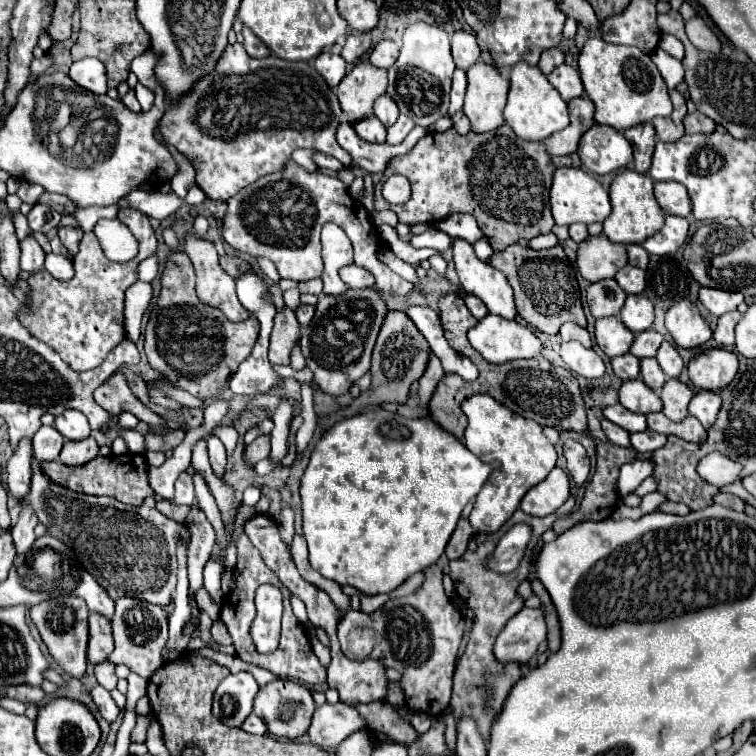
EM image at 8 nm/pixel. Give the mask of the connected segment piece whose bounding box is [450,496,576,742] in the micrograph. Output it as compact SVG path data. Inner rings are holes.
M570 496L558 512L544 516L544 518L534 518L534 516L524 514L522 510L516 510L512 514L512 518L498 532L472 536L464 556L460 560L450 562L450 576L454 578L456 592L466 600L468 608L472 608L476 612L474 628L470 632L470 640L466 644L464 654L460 656L460 660L456 664L454 688L452 688L452 698L450 698L450 712L454 714L456 722L460 722L460 718L474 718L478 724L478 732L482 734L482 738L486 742L490 742L490 726L498 718L498 712L502 712L502 706L504 706L512 686L522 678L522 666L524 666L518 662L498 662L494 656L494 640L496 640L498 632L506 626L506 622L512 616L516 616L524 606L524 602L516 594L516 588L520 586L520 582L528 576L528 572L532 568L532 560L534 560L536 548L540 544L540 536L552 528L552 522L560 514L570 512L574 508L574 504L576 504L576 498ZM520 522L526 522L532 526L532 540L530 540L530 546L526 548L526 554L524 554L520 566L516 570L512 570L510 574L498 574L498 572L490 570L488 566L484 566L486 560L490 558L490 554L494 552L496 544L498 544L500 532L510 530L514 524L520 524Z

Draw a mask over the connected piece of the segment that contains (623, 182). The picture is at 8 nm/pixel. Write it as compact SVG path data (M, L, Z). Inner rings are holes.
M634 170L620 172L610 186L612 214L604 220L604 234L614 244L642 244L646 238L654 236L664 226L664 212L654 198L654 180L638 174Z

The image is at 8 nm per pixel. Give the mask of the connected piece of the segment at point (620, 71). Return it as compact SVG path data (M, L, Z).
M588 38L578 64L584 90L596 106L594 120L598 124L612 126L614 130L628 130L636 124L650 122L656 116L670 116L672 102L668 98L668 88L650 56L640 48L608 44L602 38Z

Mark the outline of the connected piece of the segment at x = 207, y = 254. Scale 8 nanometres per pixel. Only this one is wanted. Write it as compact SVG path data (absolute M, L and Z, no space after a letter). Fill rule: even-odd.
M188 232L186 238L184 238L184 252L188 254L188 258L192 260L192 266L196 270L196 294L198 294L198 298L204 304L208 304L208 306L218 308L232 322L246 320L246 316L250 312L240 304L240 300L236 296L234 280L220 268L220 264L218 264L218 252L216 252L214 244L208 242L208 240L204 240L204 238L198 238L194 232Z

